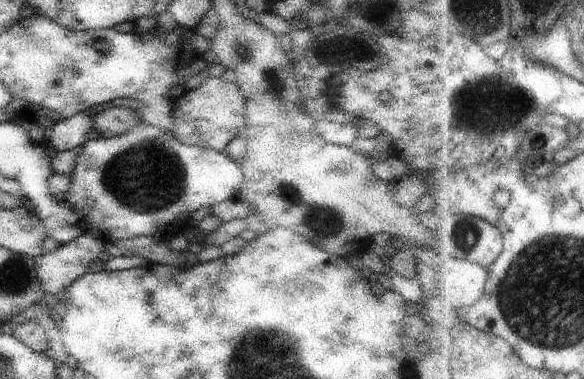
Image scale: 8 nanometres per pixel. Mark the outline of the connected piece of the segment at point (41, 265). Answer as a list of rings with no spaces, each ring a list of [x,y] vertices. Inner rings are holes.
[[[84,234],[70,243],[60,245],[54,251],[45,252],[36,263],[36,273],[45,294],[59,294],[61,290],[68,289],[72,282],[89,271],[92,262],[106,252],[105,246],[106,242],[90,234]]]

